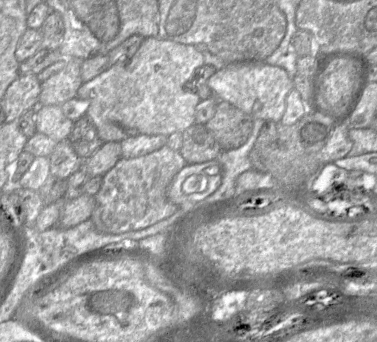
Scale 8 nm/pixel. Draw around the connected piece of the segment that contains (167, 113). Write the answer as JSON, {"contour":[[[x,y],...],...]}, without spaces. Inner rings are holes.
{"contour":[[[158,36],[147,37],[143,40],[140,47],[131,58],[124,62],[119,62],[112,66],[109,66],[105,71],[103,71],[98,76],[94,77],[88,82],[84,82],[78,89],[76,97],[79,99],[88,100],[90,102],[89,108],[86,112],[86,116],[95,126],[97,134],[99,138],[102,140],[102,142],[109,141],[121,142],[122,140],[128,137],[134,137],[138,135],[169,136],[174,132],[183,132],[195,123],[196,106],[201,100],[199,95],[197,93],[192,92],[191,90],[195,89],[193,79],[194,75],[197,73],[196,69],[202,67],[203,65],[204,65],[203,53],[200,50],[198,50],[195,46],[180,44],[174,41],[161,39]],[[185,72],[189,72],[189,74],[194,74],[192,79],[190,80],[192,82],[188,85],[184,83]]]}

